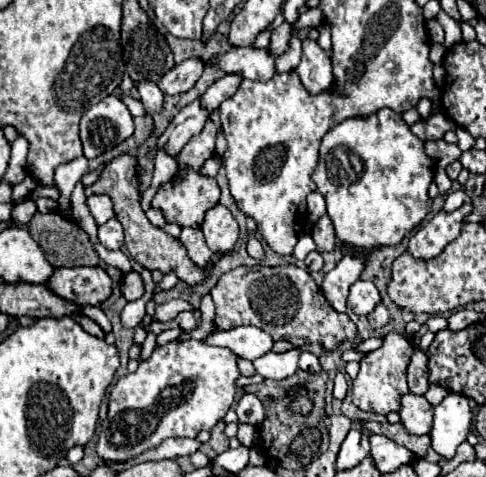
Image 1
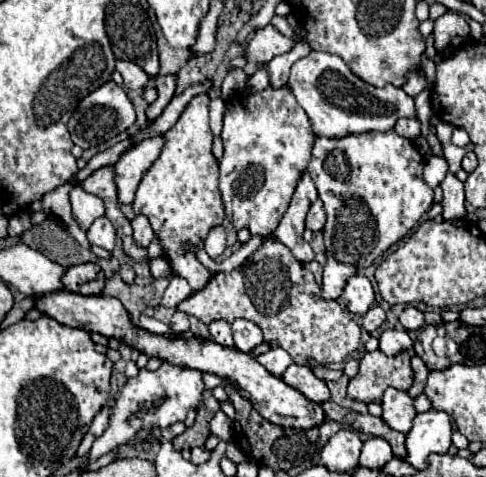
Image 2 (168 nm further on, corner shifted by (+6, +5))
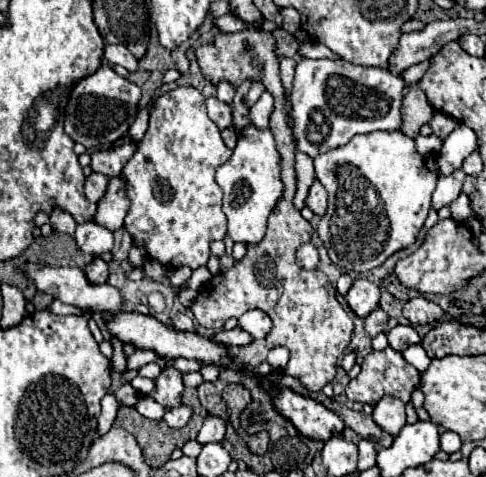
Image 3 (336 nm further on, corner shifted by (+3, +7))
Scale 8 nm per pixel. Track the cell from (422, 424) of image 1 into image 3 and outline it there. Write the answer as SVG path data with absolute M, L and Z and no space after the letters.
M382 397L376 405L374 405L374 413L372 419L374 423L384 429L386 433L394 435L400 433L400 429L406 425L406 413L404 413L404 403L396 397Z

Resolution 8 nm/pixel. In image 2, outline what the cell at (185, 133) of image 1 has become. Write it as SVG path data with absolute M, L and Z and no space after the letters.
M163 135L147 137L119 157L119 161L115 163L115 181L121 203L133 201L137 183L141 183L141 175L145 175L145 171L149 171L149 167L157 161L157 155L161 155L163 145Z

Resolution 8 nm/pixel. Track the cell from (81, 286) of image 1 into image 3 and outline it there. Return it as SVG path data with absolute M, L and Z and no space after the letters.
M94 257L94 261L84 269L84 273L92 283L104 283L108 279L108 263L102 257Z

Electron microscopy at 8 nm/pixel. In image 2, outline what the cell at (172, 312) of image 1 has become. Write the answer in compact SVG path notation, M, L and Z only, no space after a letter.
M273 239L263 243L239 269L211 275L205 289L179 303L177 309L195 315L203 323L217 319L227 323L233 323L235 319L253 321L265 333L265 341L283 347L297 365L307 365L309 359L331 365L343 361L359 347L361 327L357 321L343 311L337 301L325 301L313 273L293 259L285 245Z

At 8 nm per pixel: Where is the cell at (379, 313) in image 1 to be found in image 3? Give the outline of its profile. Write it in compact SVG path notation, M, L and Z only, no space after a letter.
M376 307L364 321L366 321L366 333L370 337L376 337L380 331L386 331L388 327L388 315L380 307Z

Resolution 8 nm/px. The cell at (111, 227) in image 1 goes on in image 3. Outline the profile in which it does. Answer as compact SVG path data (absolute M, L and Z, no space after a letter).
M86 221L86 223L78 225L74 239L76 239L76 245L80 247L82 253L90 253L94 257L108 253L114 245L112 233L94 221Z

